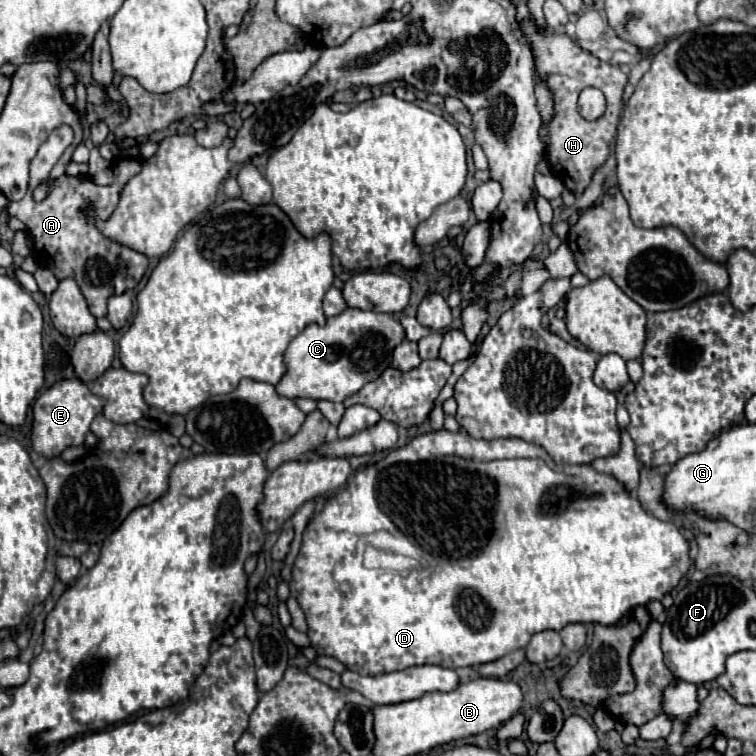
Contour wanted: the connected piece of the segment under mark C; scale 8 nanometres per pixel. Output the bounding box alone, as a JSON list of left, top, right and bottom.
[277,307,405,401]

